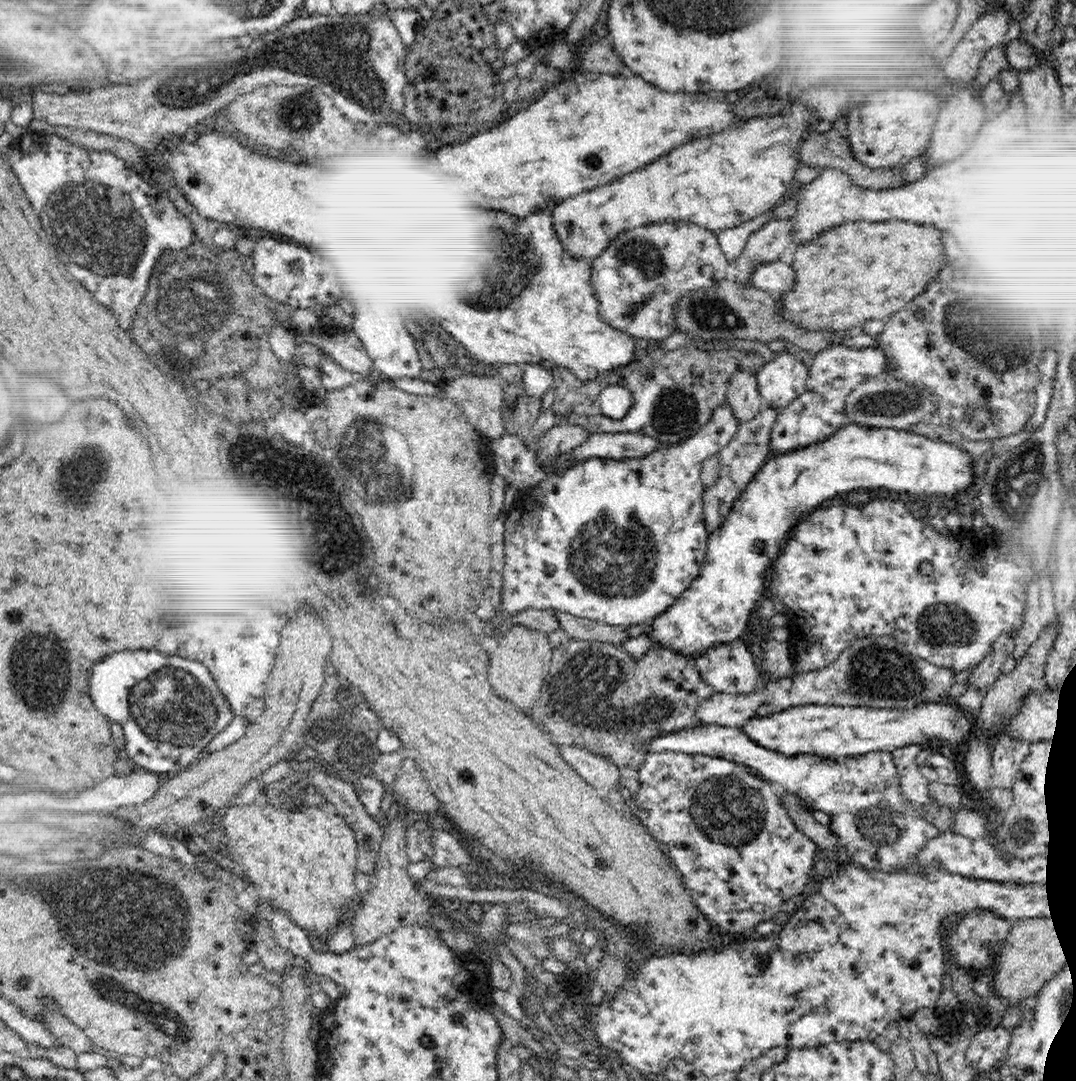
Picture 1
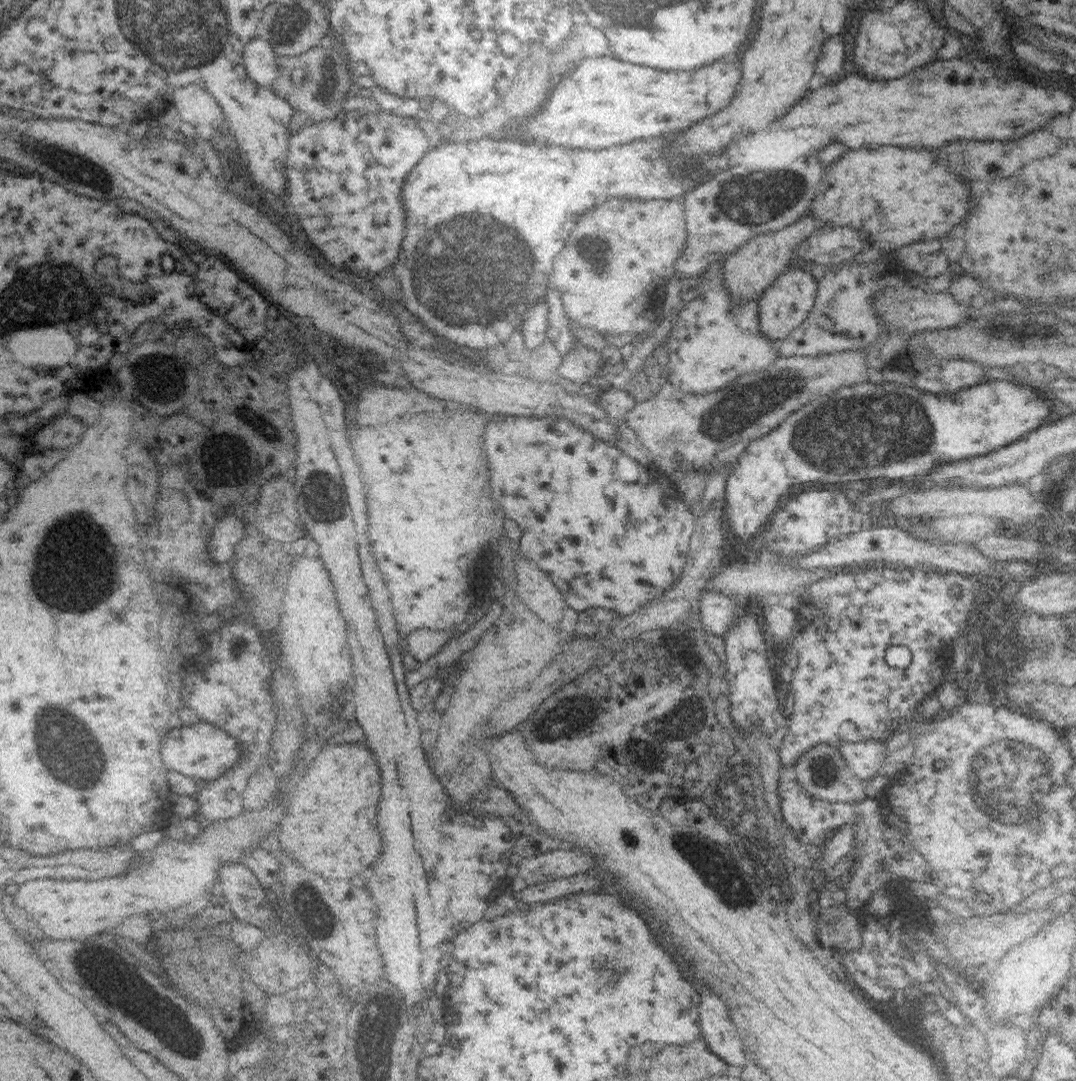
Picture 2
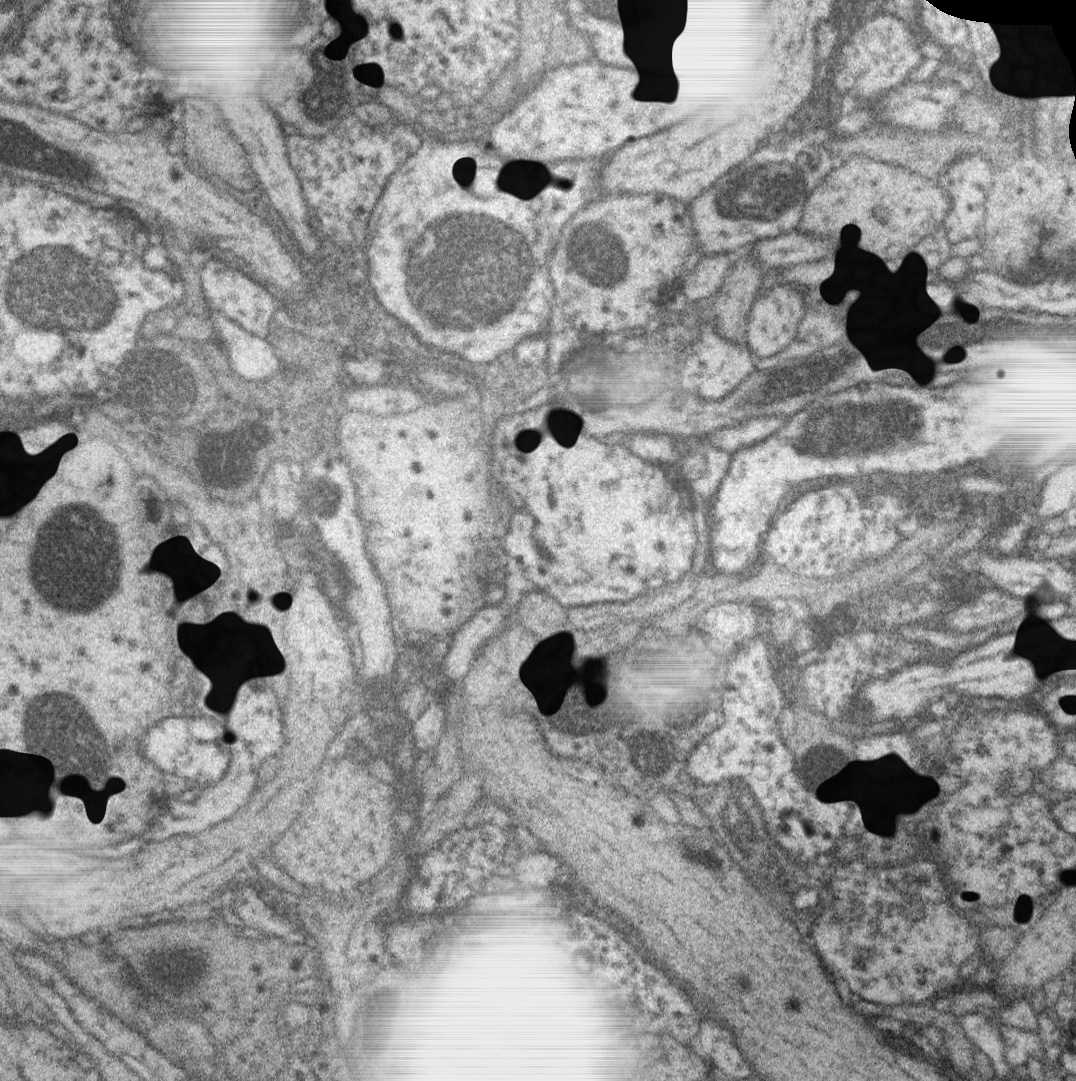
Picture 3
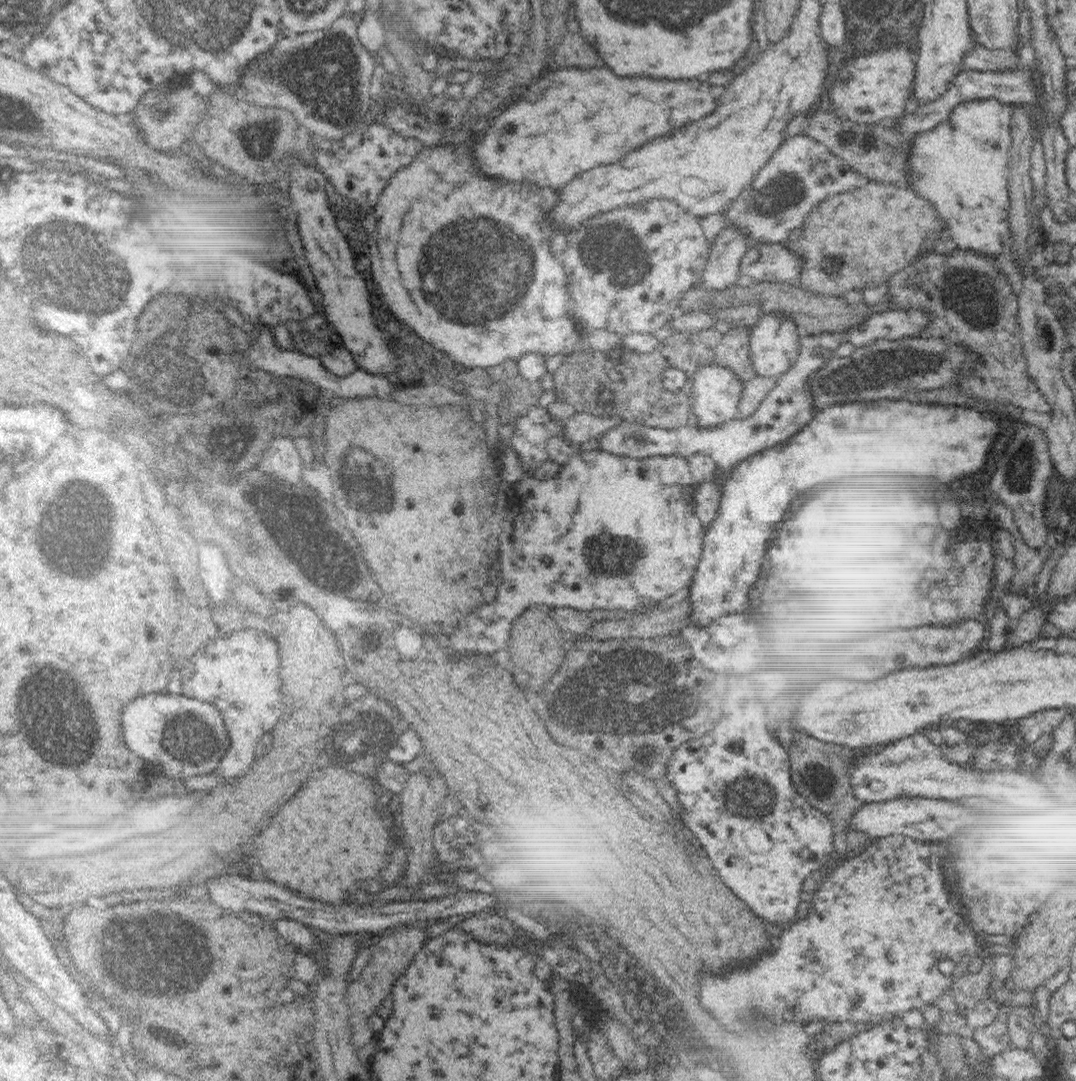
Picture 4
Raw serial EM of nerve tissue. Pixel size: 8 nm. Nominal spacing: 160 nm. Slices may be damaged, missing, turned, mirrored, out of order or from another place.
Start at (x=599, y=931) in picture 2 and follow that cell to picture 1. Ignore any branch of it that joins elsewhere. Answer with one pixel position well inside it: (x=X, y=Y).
(x=408, y=1035)

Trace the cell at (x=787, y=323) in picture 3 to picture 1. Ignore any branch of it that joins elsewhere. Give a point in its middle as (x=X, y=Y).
(x=784, y=379)

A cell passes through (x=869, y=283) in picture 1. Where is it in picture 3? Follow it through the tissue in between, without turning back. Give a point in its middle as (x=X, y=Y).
(x=874, y=209)

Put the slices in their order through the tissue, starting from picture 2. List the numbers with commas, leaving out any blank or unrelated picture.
2, 3, 4, 1

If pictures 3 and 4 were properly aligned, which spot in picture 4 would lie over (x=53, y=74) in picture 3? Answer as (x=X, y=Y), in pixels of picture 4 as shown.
(x=73, y=54)

